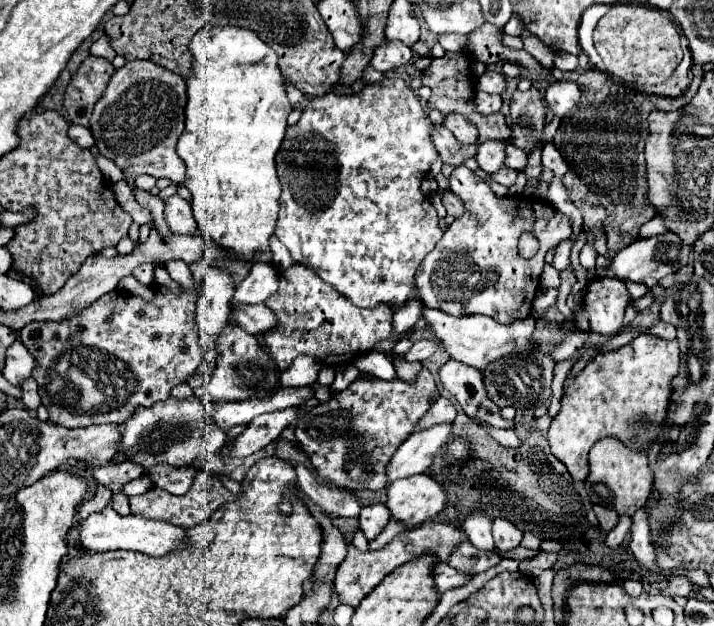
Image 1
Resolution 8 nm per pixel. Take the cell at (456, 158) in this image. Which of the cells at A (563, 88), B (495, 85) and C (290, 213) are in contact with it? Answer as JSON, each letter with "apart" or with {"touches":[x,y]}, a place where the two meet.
{"A":"apart","B":"apart","C":{"touches":[433,141]}}

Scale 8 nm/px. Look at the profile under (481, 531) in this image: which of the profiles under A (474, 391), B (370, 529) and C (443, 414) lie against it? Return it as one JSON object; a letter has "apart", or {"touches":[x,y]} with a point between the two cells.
{"A":"apart","B":"apart","C":"apart"}

